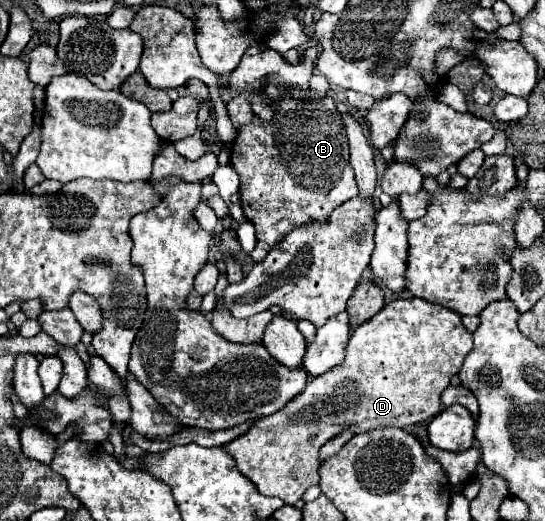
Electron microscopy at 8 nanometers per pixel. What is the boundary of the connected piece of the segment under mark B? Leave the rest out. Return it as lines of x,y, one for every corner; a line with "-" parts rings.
330,97
322,99
282,99
276,107
276,115
270,123
254,117
252,123
238,131
238,137
232,145
232,165
240,175
240,205
244,215
256,227
256,247
252,259
262,261
270,249
274,249
282,237
294,231
298,225
308,225
316,221
326,221
330,213
340,207
340,203
350,201
358,195
358,185
354,171
350,167
350,149
346,143
346,127
342,115
336,109
336,103

